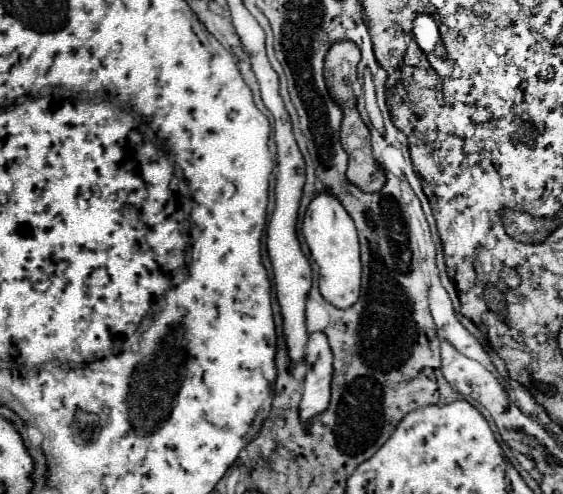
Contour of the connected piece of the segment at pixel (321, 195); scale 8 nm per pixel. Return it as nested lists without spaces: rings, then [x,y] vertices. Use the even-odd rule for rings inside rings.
[[[326,189],[318,191],[316,197],[310,201],[304,223],[302,235],[310,247],[314,261],[320,267],[320,293],[322,297],[332,303],[334,307],[346,309],[358,301],[360,295],[360,249],[358,249],[358,231],[352,217],[342,209],[342,203]]]

